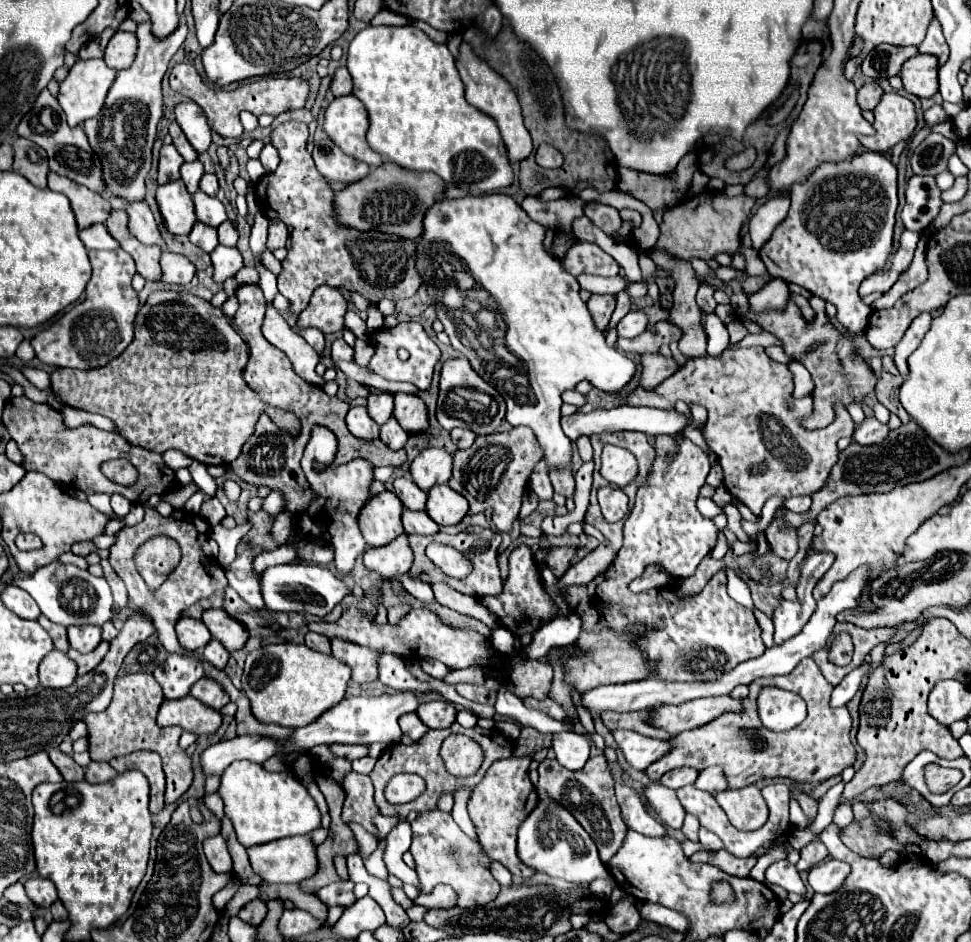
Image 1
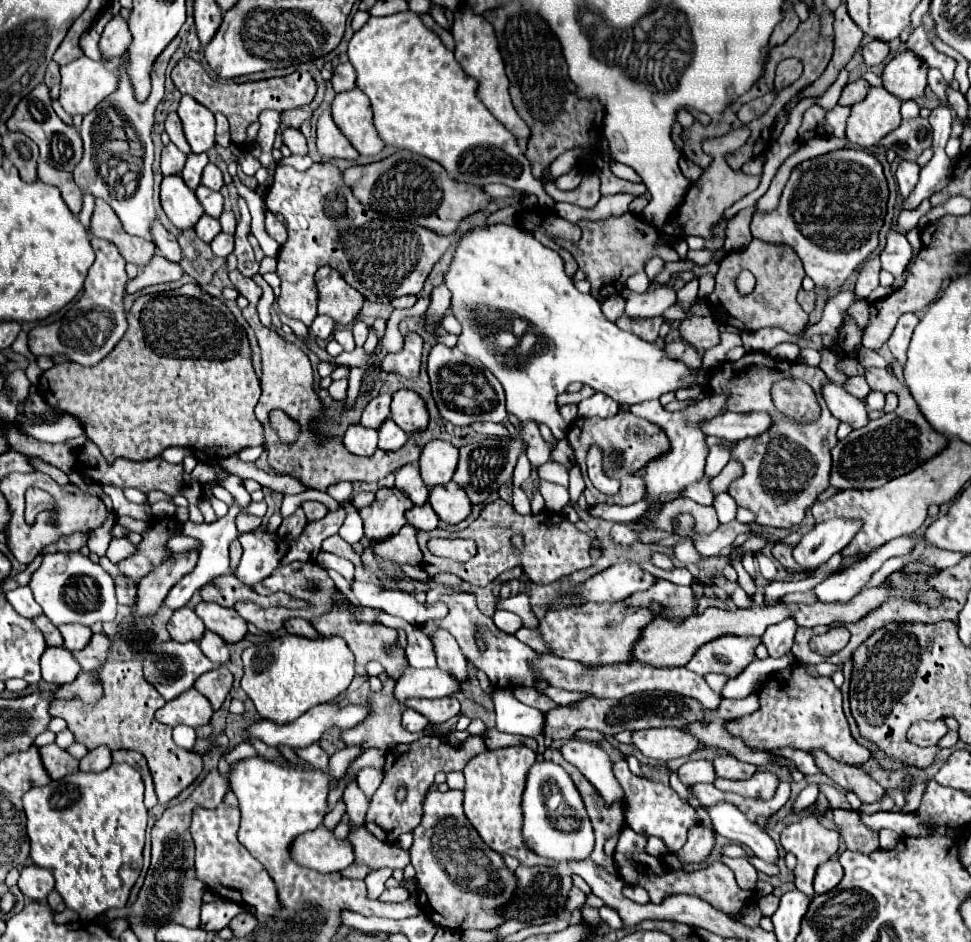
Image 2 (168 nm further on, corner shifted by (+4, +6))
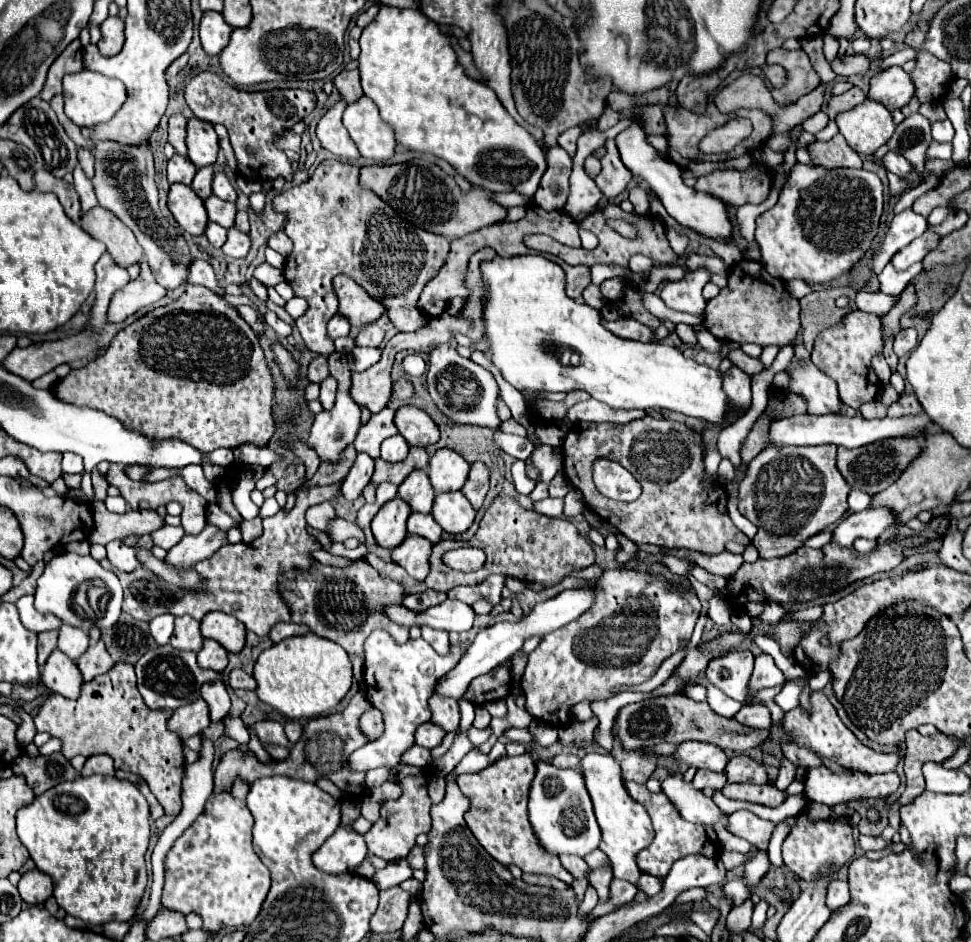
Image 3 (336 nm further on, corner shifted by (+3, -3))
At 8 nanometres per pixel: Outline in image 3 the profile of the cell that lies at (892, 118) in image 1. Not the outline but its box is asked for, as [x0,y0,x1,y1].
[834,100,894,156]

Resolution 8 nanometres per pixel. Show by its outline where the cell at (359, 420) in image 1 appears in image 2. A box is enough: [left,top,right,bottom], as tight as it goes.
[343,423,377,455]

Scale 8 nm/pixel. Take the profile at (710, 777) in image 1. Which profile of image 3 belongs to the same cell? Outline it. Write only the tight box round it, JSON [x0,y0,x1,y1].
[726,756,768,784]

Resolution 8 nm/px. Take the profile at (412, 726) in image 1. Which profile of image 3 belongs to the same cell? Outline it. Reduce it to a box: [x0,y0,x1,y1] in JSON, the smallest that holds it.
[416,722,446,750]

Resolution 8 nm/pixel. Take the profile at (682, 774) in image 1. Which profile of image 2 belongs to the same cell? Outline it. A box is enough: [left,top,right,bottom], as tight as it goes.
[677,761,715,785]

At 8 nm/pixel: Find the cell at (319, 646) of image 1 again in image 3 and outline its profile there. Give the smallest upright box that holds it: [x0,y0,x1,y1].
[270,622,310,644]

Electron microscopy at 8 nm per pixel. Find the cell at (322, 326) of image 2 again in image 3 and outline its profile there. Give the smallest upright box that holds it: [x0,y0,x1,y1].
[328,314,350,340]

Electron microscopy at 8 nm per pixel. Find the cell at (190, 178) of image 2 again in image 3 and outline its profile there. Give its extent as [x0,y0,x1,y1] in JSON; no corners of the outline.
[192,166,214,200]

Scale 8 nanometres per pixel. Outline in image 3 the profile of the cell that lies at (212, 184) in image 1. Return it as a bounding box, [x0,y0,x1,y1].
[212,172,238,202]

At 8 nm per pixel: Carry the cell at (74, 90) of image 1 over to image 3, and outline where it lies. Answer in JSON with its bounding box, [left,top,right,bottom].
[64,70,126,128]

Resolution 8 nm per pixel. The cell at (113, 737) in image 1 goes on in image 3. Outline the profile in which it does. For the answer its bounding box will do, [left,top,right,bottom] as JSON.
[34,662,184,816]

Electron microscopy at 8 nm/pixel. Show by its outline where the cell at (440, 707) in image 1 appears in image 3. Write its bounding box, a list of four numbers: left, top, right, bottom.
[430,694,460,732]

